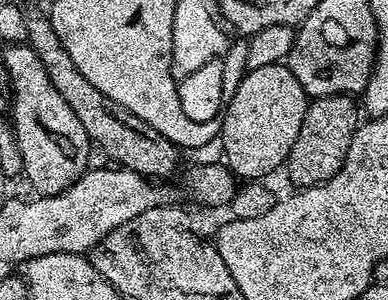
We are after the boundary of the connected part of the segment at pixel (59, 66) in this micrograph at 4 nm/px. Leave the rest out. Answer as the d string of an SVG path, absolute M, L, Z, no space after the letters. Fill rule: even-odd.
M30 16L27 20L29 36L27 44L39 55L39 63L43 63L43 71L47 71L47 79L59 91L59 96L66 101L67 107L75 111L79 123L83 123L83 131L87 131L90 142L97 145L110 157L110 162L116 163L122 169L130 169L139 175L150 179L169 179L177 169L179 150L163 135L159 135L143 119L131 115L119 103L107 99L103 91L98 91L92 83L87 83L87 78L79 72L79 67L71 63L71 55L63 51L63 43L59 43L59 35L51 27L48 16Z

